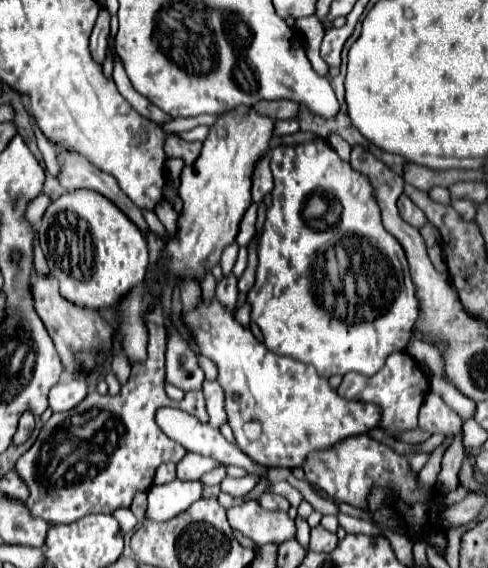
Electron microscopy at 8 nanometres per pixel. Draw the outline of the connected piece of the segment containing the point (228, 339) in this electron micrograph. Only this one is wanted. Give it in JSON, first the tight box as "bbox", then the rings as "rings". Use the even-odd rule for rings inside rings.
{"bbox":[183,300,381,466],"rings":[[[217,300],[211,304],[203,302],[199,308],[185,314],[183,320],[199,352],[217,364],[217,382],[225,390],[229,426],[233,428],[237,446],[255,462],[263,466],[301,466],[309,452],[329,448],[353,434],[365,434],[379,424],[381,414],[377,406],[345,400],[329,386],[327,378],[317,376],[313,366],[273,354],[255,340],[249,328],[233,320],[233,314]],[[247,422],[261,424],[259,438],[249,440],[245,434]]]}

